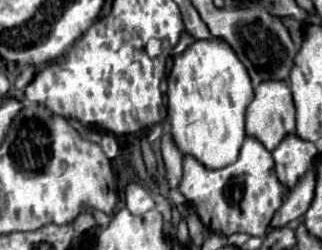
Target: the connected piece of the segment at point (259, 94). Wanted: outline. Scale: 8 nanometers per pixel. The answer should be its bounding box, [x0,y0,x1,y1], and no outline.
[245,81,295,151]

